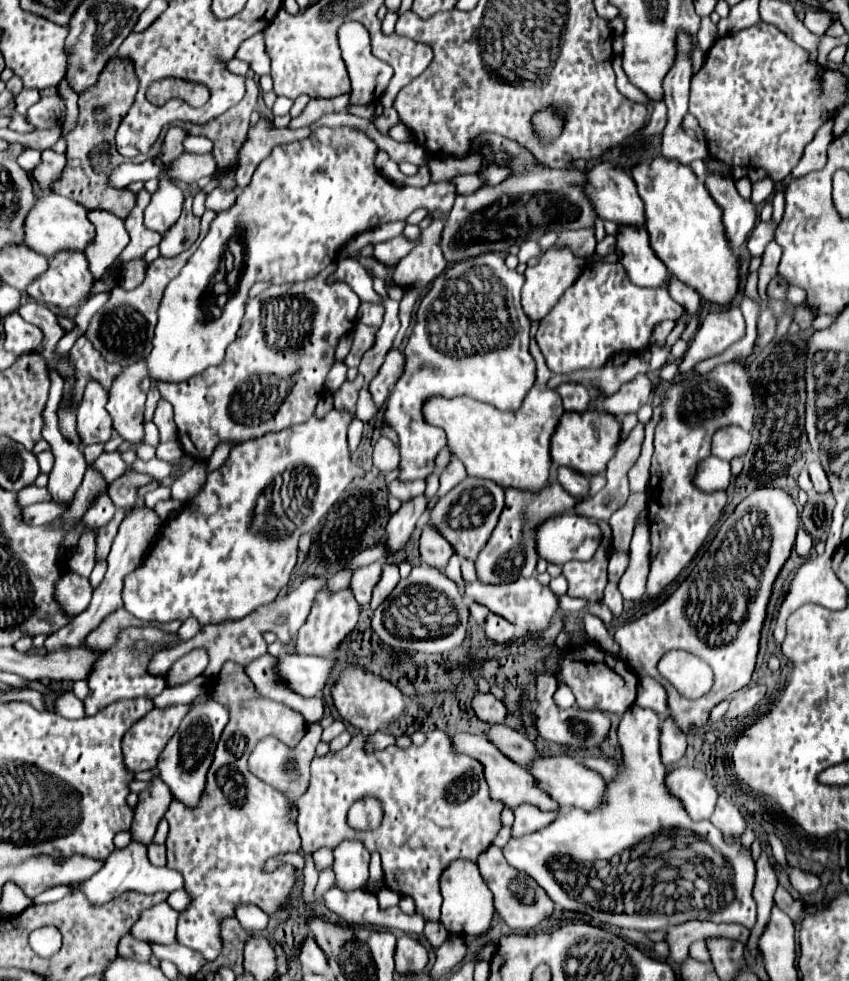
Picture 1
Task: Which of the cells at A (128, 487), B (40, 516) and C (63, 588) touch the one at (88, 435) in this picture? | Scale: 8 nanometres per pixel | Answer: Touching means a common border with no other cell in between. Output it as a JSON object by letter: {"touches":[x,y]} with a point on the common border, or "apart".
{"A":"apart","B":"apart","C":"apart"}

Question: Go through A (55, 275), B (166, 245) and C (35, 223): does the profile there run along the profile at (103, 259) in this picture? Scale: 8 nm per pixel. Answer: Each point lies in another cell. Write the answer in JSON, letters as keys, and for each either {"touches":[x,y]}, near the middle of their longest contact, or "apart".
{"A":{"touches":[89,267]},"B":"apart","C":{"touches":[95,230]}}

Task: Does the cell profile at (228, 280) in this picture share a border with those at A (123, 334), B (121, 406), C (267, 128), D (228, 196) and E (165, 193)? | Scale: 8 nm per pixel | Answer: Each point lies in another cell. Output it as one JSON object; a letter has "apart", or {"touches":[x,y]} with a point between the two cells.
{"A":{"touches":[162,296]},"B":{"touches":[146,368]},"C":{"touches":[264,159]},"D":{"touches":[231,205]},"E":"apart"}

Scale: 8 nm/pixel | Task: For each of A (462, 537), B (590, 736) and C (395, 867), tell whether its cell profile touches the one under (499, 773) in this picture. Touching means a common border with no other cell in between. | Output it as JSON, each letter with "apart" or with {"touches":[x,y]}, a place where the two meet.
{"A":"apart","B":"apart","C":{"touches":[483,770]}}

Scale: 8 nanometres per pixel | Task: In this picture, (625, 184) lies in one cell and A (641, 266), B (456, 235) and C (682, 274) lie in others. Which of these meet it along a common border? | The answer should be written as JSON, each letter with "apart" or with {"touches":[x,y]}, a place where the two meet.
{"A":{"touches":[632,226]},"B":{"touches":[588,196]},"C":{"touches":[639,195]}}

